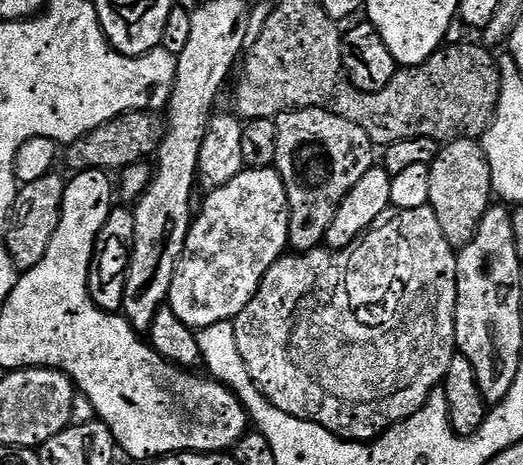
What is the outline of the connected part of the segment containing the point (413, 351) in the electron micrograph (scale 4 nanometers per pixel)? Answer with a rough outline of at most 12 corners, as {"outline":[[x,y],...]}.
{"outline":[[432,207],[285,253],[232,322],[282,412],[365,444],[450,372]]}

